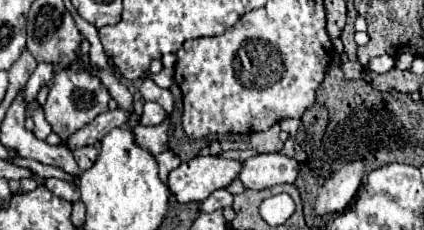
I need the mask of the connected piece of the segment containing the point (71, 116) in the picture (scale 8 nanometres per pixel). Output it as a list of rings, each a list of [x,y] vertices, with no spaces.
[[[62,69],[60,73],[54,75],[48,99],[44,105],[46,121],[52,125],[52,131],[62,139],[62,145],[84,125],[88,125],[96,115],[108,111],[108,101],[110,95],[106,87],[100,83],[100,79],[88,75],[86,71],[72,71],[72,69]]]

